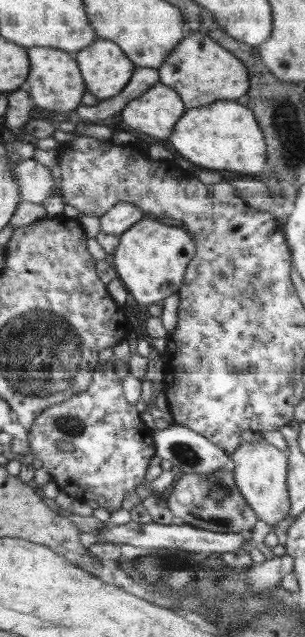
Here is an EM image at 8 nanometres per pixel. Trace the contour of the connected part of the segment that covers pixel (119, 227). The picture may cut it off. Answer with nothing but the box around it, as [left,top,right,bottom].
[100,203,145,235]

